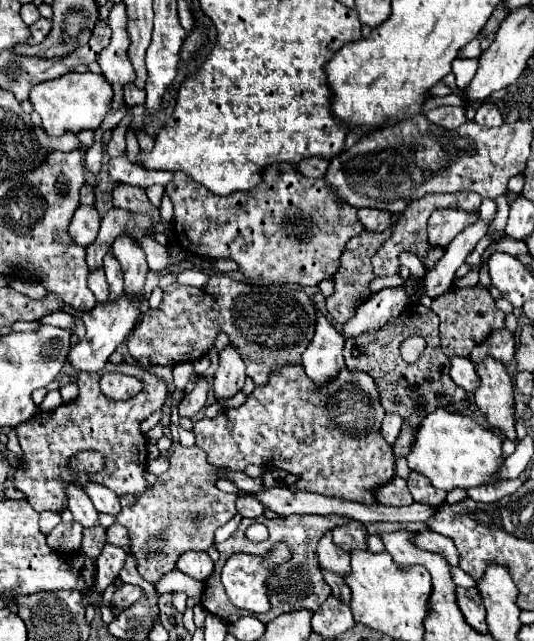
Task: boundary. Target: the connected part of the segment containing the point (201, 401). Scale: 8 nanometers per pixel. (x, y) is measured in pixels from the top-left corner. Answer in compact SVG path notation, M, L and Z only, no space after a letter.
M201 379L195 385L195 389L189 395L185 395L185 399L181 401L181 405L179 405L179 417L195 417L205 407L207 389L209 389L207 379Z

